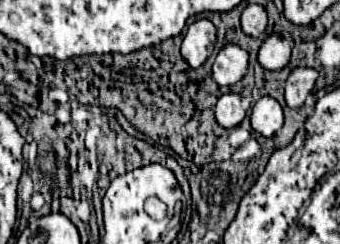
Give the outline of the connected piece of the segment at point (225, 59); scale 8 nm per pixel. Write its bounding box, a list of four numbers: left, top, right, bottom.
[212,44,248,86]

